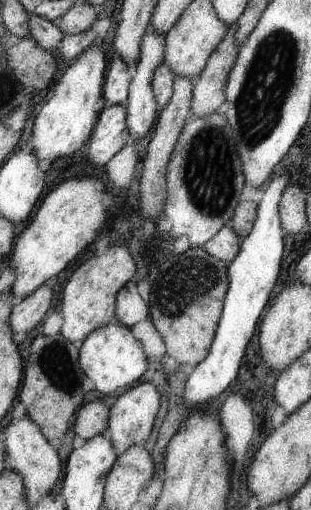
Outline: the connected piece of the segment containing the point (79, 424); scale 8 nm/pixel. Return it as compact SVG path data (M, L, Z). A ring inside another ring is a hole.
M95 400L81 407L77 414L75 431L83 439L91 439L96 435L107 433L111 407L106 400Z

